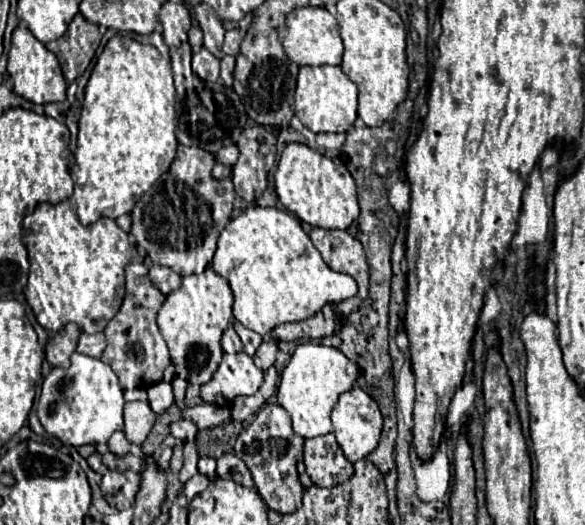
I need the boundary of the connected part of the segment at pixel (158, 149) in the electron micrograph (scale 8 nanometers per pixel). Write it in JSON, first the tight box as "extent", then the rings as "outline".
{"extent":[71,35,179,225],"outline":[[[115,35],[107,41],[85,87],[85,101],[78,120],[77,151],[74,152],[77,163],[71,173],[75,183],[75,211],[83,225],[91,225],[101,217],[117,219],[129,213],[143,193],[171,167],[179,147],[175,103],[171,63],[165,61],[153,45],[141,45],[123,35]]]}

